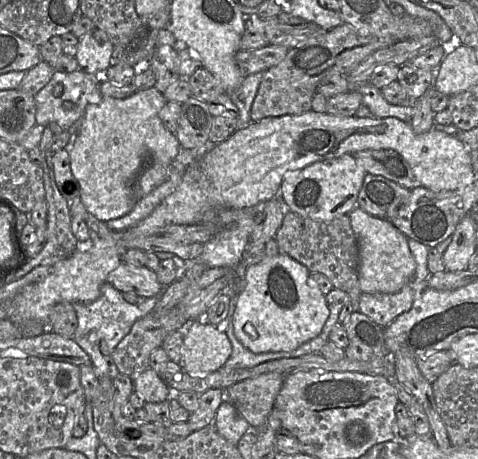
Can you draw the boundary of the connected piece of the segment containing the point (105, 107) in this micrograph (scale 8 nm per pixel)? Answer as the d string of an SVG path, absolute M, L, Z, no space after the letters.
M157 88L136 91L125 99L104 97L99 104L88 104L70 154L71 169L80 186L80 196L87 211L107 222L128 214L137 198L133 182L144 167L148 154L171 164L181 146L159 118L167 100Z

